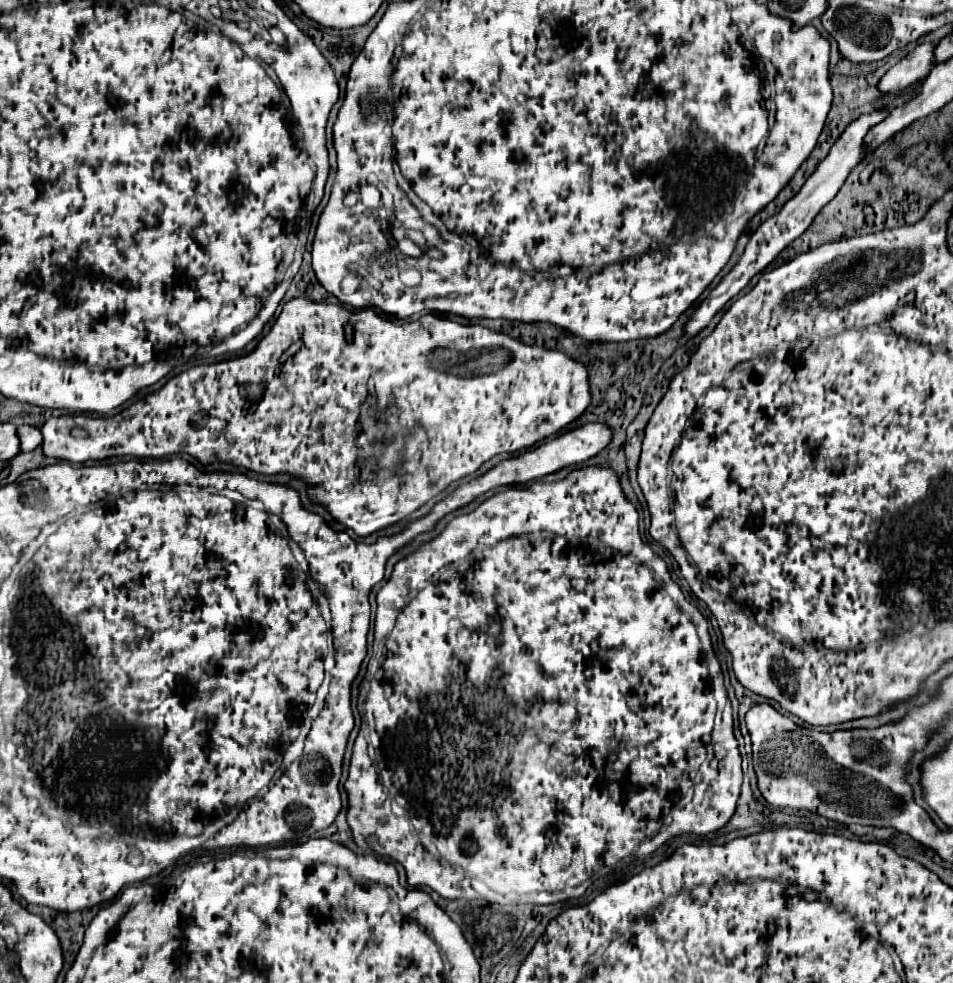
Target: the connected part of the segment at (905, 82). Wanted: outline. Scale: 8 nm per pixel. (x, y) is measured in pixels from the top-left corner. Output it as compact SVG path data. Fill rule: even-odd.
M924 42L918 44L906 58L902 58L898 64L894 64L884 78L880 80L878 88L886 94L890 92L902 92L906 90L910 84L924 80L932 68L936 66L934 62L934 42Z

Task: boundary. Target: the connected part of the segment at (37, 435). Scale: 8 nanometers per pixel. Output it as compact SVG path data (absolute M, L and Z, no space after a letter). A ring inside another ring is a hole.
M28 424L18 426L18 436L20 436L22 452L34 452L42 444L42 432L36 426L28 426Z

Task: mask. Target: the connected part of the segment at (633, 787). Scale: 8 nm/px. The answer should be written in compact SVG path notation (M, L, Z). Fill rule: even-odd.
M582 468L582 470L570 472L568 478L560 480L560 482L552 482L552 484L534 482L534 484L530 484L526 488L520 488L520 490L498 492L488 502L480 504L474 512L454 518L438 538L434 538L432 542L424 544L416 554L412 554L406 560L398 562L394 566L394 570L406 570L406 572L392 572L390 580L378 592L380 614L376 613L374 643L385 642L391 631L392 636L388 636L388 640L386 640L384 664L382 664L382 668L378 670L378 674L370 682L372 688L370 688L368 702L366 702L368 727L367 723L366 728L362 726L355 740L352 762L350 762L350 774L348 774L348 780L346 780L344 788L348 792L348 824L352 828L354 842L360 848L364 848L364 850L374 850L382 858L390 858L394 862L400 862L404 870L406 870L409 886L428 886L428 888L432 888L434 892L438 892L446 900L484 898L488 902L498 902L498 904L526 904L526 902L532 902L532 904L556 904L556 902L564 902L564 900L570 900L570 898L580 898L596 878L600 878L600 876L608 874L610 870L618 868L624 860L634 860L634 858L640 858L640 856L646 856L646 854L658 850L666 840L670 840L674 836L680 836L680 834L708 834L708 832L716 832L716 830L720 830L722 826L728 824L728 820L734 814L736 800L738 800L741 792L743 782L742 756L738 752L738 742L734 738L732 708L730 708L730 700L728 700L726 688L722 684L720 664L718 664L718 660L714 656L714 650L710 646L710 636L708 636L708 630L706 630L706 620L704 620L704 616L696 608L692 608L690 604L684 604L682 600L676 600L678 594L672 596L672 590L670 590L672 578L670 578L670 574L666 570L666 564L664 564L662 558L658 558L650 550L650 546L642 544L640 532L638 532L638 512L626 500L626 496L622 494L618 476L612 470ZM367 728L370 728L372 740L378 740L378 744L380 744L380 756L384 756L384 768L378 768L380 776L378 776L378 772L376 772L376 768L374 768L374 764L372 764L372 760L370 760L368 755ZM404 728L408 728L408 736L410 736L410 760L404 760L404 764L392 764L392 740L396 740L396 736L400 736L400 732L404 732Z

